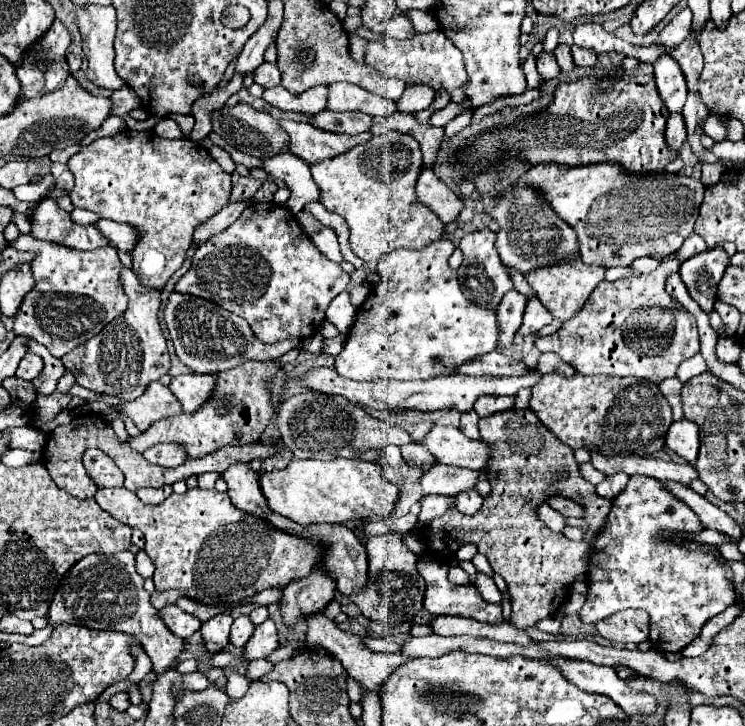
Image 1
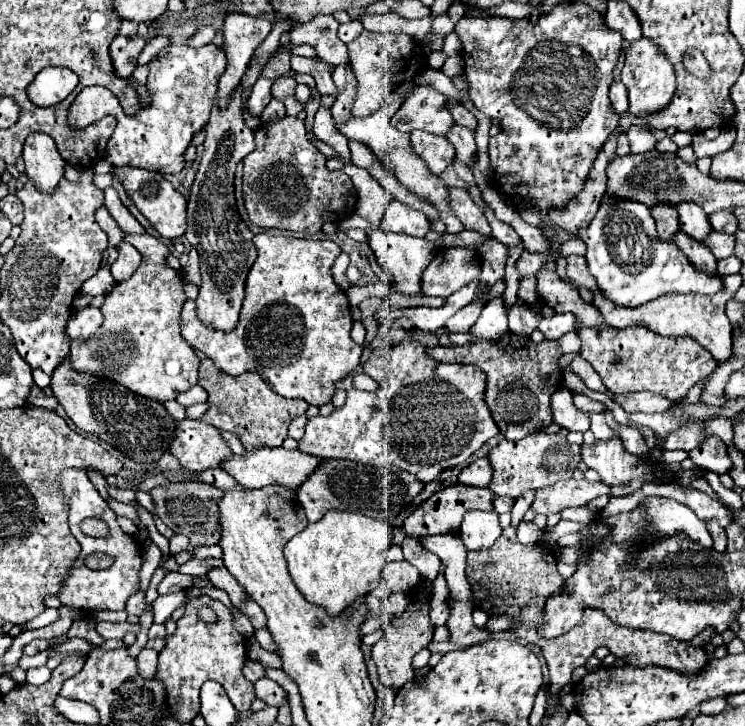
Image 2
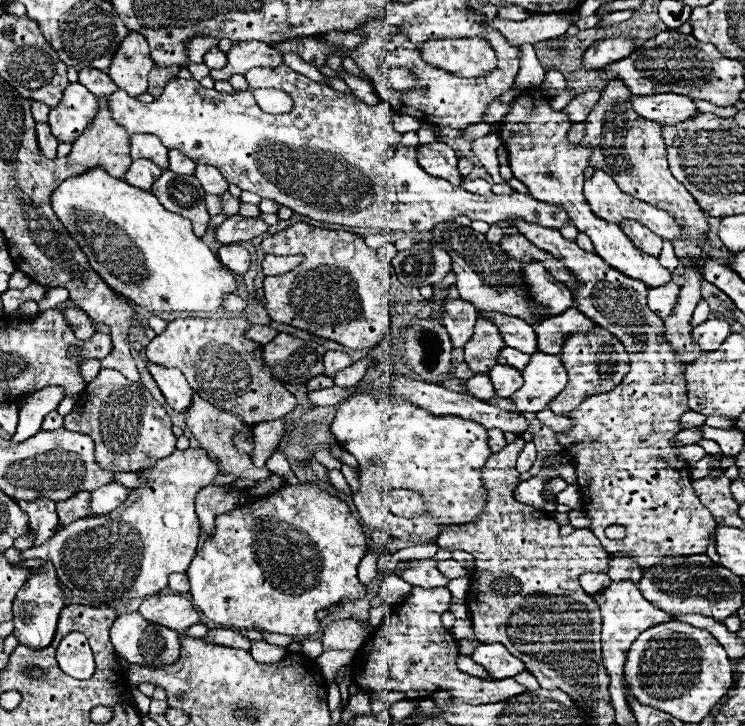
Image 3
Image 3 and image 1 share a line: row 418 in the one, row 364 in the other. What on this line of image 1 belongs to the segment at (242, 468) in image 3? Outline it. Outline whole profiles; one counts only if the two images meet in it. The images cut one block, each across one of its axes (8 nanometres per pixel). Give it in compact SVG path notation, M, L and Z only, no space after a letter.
M180 292L170 294L164 318L166 318L170 338L174 342L178 358L196 374L214 374L214 372L230 370L248 360L268 362L286 354L298 344L298 340L282 340L274 344L264 344L254 336L250 326L240 316L226 312L214 302L180 294Z

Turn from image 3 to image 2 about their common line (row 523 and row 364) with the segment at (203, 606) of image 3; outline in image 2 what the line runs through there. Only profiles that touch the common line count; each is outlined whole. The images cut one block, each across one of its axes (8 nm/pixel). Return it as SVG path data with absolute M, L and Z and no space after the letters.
M254 234L252 238L258 258L246 278L246 298L240 312L236 332L216 332L204 328L198 318L196 304L187 300L182 308L182 336L184 340L204 352L226 374L258 372L274 392L286 398L304 398L308 404L326 404L332 400L334 382L348 376L362 356L362 346L350 338L352 314L346 292L332 278L332 264L340 256L340 246L332 240L306 240L278 234Z

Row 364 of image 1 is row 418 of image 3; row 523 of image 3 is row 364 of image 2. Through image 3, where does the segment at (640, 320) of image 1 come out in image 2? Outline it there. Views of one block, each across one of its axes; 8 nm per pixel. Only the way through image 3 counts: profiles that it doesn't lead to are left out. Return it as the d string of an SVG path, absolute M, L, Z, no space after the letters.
M628 326L628 328L582 328L578 330L582 340L580 356L592 364L600 374L604 386L614 394L632 394L640 390L662 394L664 398L676 402L702 378L706 378L712 368L716 368L714 356L692 338L672 338L660 336L648 326Z

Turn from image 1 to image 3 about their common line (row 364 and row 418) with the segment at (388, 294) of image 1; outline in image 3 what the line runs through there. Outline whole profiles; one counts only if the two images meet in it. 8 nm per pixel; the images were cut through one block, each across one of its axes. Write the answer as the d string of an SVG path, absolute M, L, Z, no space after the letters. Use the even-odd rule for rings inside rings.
M358 394L346 402L342 402L336 410L336 418L332 422L332 434L336 436L338 444L352 452L358 460L358 478L360 490L356 492L356 506L360 518L368 520L368 528L372 532L386 532L396 540L412 542L412 544L426 544L436 542L444 526L458 526L458 524L472 524L486 508L486 486L480 480L482 468L492 454L486 446L488 432L470 420L462 420L458 416L432 416L422 408L416 408L410 402L394 402L382 396L368 396ZM372 456L380 458L380 464L372 464ZM406 488L418 492L426 502L426 512L416 518L400 518L394 516L388 506L382 504L382 492Z

